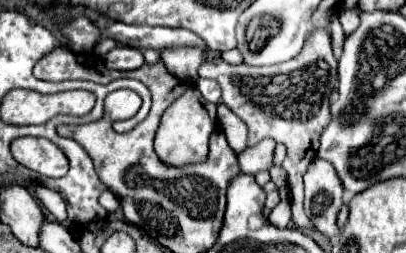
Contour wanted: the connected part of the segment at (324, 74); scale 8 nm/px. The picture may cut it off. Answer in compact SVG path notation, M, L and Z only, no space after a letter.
M313 30L303 50L283 64L253 68L247 64L231 66L223 58L205 58L199 66L199 76L213 78L223 88L223 104L227 104L249 128L249 146L255 146L263 138L273 138L287 146L287 158L283 168L287 170L291 192L292 221L299 228L311 228L311 220L304 210L303 175L311 158L305 158L311 142L319 138L319 130L331 120L329 94L337 80L337 60L333 58L331 38L327 30Z

